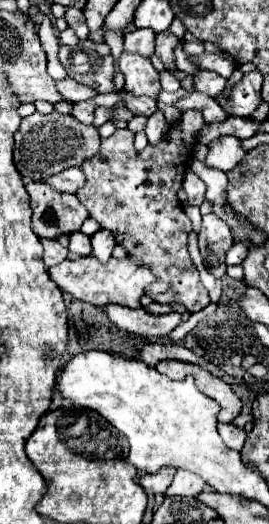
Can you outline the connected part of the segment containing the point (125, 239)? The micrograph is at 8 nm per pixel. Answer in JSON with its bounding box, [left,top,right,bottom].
[76,110,210,314]

